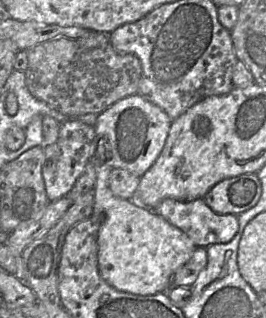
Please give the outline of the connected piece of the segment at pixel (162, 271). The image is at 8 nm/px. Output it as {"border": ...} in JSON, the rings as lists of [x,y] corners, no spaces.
{"border":[[[106,139],[98,140],[97,150],[98,155],[92,163],[97,173],[93,218],[100,224],[97,239],[100,276],[111,287],[122,292],[142,296],[168,292],[174,274],[189,261],[196,246],[185,233],[154,210],[138,207],[133,200],[115,196],[109,187],[109,175],[115,168],[106,163]]]}

